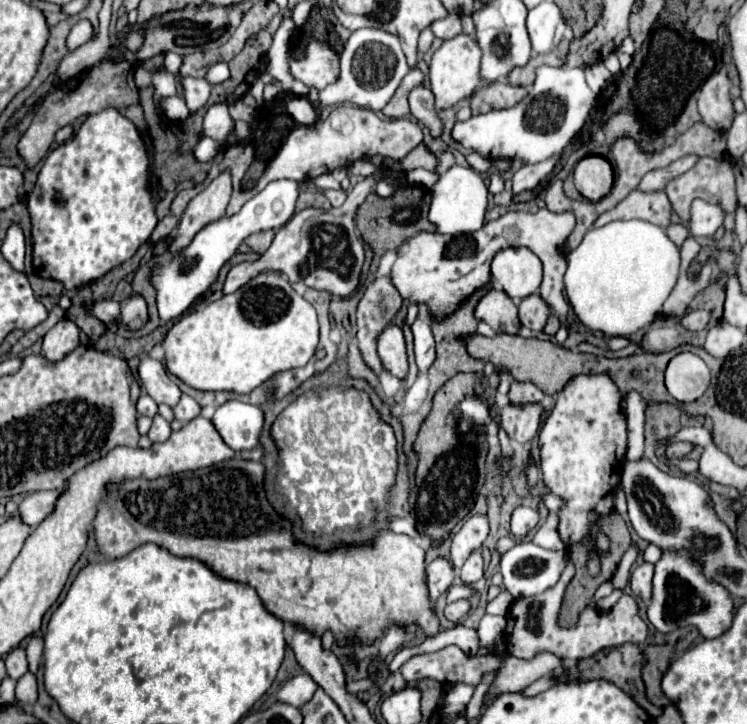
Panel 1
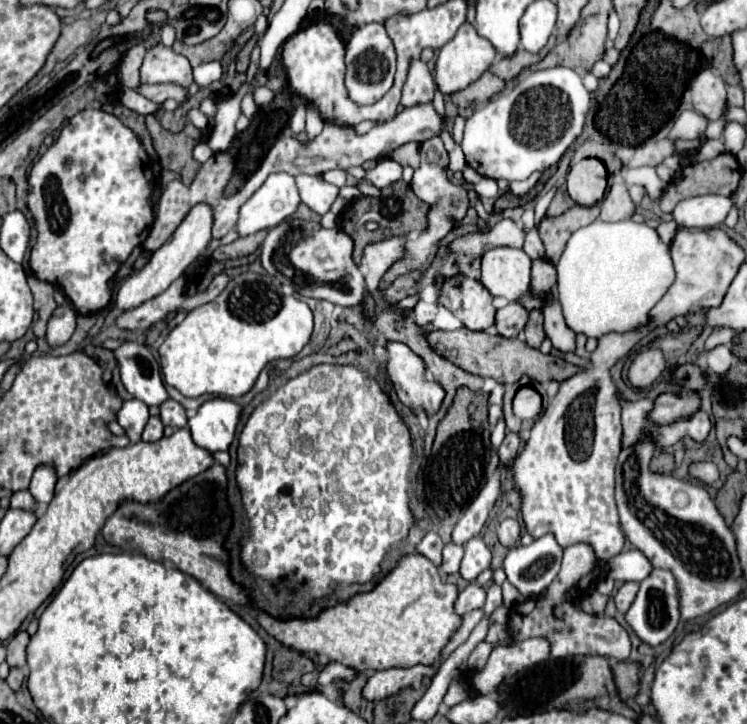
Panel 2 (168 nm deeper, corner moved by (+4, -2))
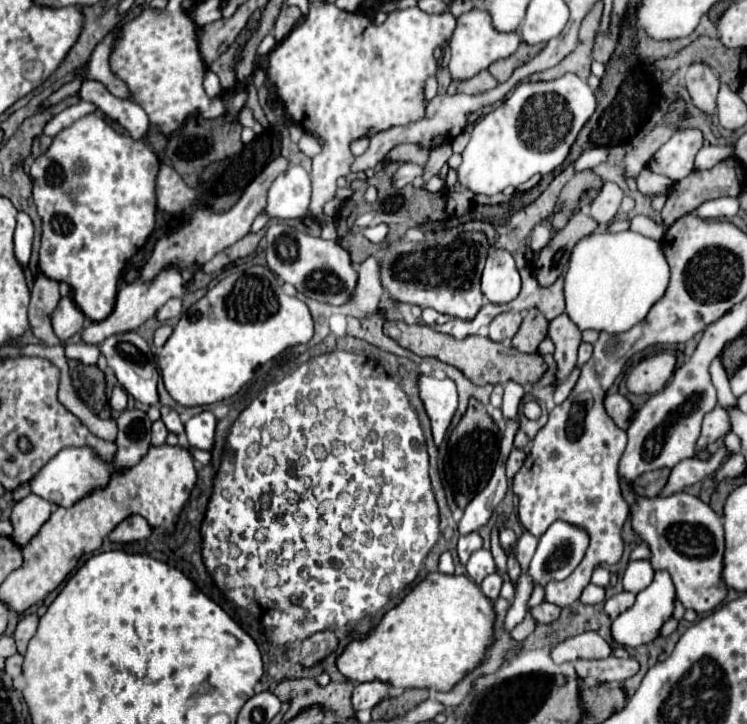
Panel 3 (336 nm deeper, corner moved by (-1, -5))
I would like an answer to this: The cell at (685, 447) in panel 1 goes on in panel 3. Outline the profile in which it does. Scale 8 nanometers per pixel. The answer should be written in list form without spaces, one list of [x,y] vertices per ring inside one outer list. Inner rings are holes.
[[[657,469],[657,471],[647,471],[641,477],[637,477],[631,487],[639,497],[657,497],[663,485],[667,483],[669,469]]]

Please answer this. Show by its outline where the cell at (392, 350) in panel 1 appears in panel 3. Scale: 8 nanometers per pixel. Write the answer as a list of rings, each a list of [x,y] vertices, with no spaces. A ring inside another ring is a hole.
[[[429,375],[419,377],[419,395],[425,405],[425,411],[431,419],[433,441],[440,447],[445,439],[451,419],[457,411],[457,387],[451,379],[435,379]]]

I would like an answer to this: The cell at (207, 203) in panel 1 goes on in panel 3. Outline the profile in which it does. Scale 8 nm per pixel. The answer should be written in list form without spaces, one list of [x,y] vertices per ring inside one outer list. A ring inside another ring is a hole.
[[[167,269],[163,273],[159,273],[153,281],[149,283],[141,283],[141,281],[135,281],[135,283],[129,283],[125,285],[123,289],[119,289],[117,293],[117,299],[115,299],[115,309],[111,311],[111,315],[103,321],[93,321],[89,323],[83,331],[81,331],[81,341],[87,343],[87,345],[97,345],[101,343],[105,337],[111,337],[111,335],[117,335],[117,333],[127,333],[127,331],[133,331],[137,329],[139,325],[143,325],[147,319],[151,319],[169,299],[173,297],[183,297],[185,293],[185,281],[181,277],[181,273],[177,269]]]

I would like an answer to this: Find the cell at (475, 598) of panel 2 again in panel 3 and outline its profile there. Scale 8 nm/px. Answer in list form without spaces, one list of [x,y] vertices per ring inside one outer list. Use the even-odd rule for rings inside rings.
[[[491,573],[489,577],[485,577],[485,581],[481,583],[481,589],[483,593],[489,597],[489,599],[497,599],[499,597],[499,591],[501,591],[501,583],[503,583],[503,577],[499,573]]]

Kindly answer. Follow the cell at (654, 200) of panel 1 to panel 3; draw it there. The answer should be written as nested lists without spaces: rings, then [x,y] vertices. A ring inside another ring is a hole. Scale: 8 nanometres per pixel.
[[[605,181],[597,193],[597,197],[591,203],[589,215],[599,223],[599,225],[607,225],[615,213],[619,211],[619,205],[623,201],[623,189],[617,183]]]

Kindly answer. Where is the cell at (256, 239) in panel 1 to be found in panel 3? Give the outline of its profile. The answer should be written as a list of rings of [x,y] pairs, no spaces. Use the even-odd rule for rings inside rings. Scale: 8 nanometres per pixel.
[[[249,233],[241,241],[233,243],[229,249],[225,249],[225,253],[227,253],[227,257],[231,261],[235,261],[239,257],[247,257],[247,255],[251,255],[257,249],[259,241],[261,241],[261,233]]]

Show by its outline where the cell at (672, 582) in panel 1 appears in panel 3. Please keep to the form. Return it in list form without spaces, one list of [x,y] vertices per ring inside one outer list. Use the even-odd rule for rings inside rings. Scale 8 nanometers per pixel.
[[[655,571],[655,577],[647,589],[637,593],[637,601],[631,609],[621,613],[621,617],[613,619],[611,623],[611,637],[621,647],[639,647],[645,643],[651,643],[659,637],[661,625],[671,619],[673,615],[673,601],[675,601],[675,587],[671,581],[671,575],[667,571]]]

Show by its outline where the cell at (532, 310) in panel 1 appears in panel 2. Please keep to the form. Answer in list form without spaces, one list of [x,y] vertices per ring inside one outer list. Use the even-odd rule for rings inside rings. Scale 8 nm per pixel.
[[[510,302],[496,312],[496,328],[506,338],[516,338],[528,322],[528,310],[520,302]]]

